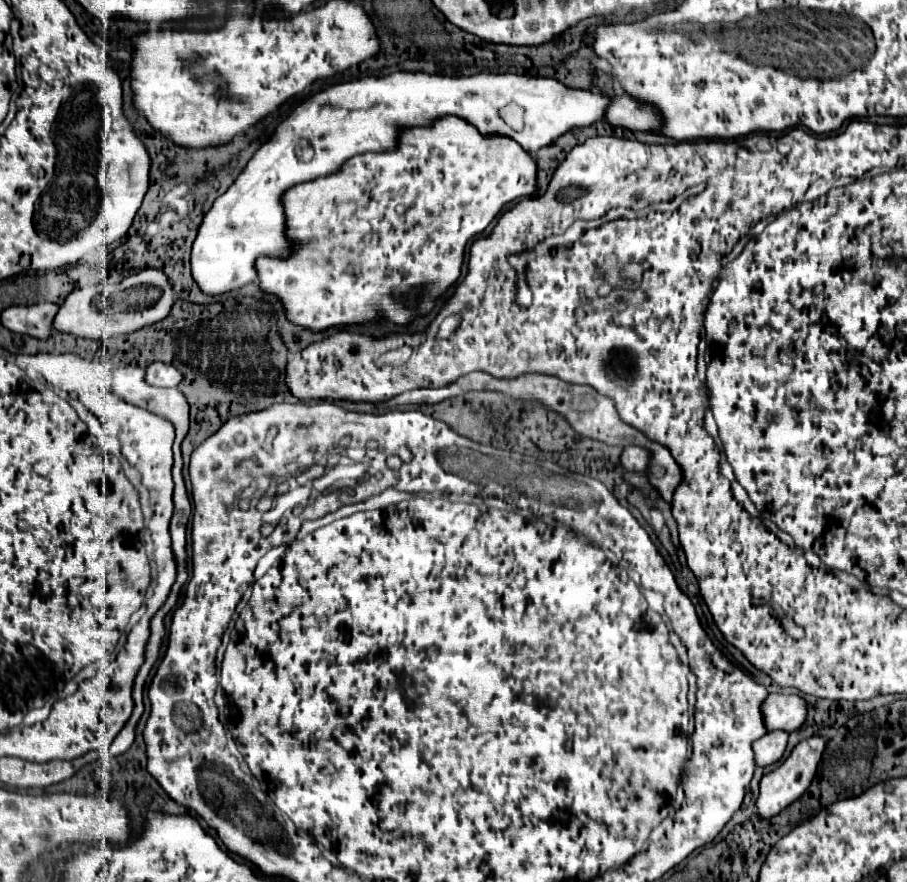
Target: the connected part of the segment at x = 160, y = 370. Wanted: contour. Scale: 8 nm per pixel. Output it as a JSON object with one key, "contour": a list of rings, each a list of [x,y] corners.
{"contour":[[[151,362],[145,368],[145,382],[149,386],[159,386],[159,388],[175,388],[181,382],[181,372],[169,364],[163,362]]]}

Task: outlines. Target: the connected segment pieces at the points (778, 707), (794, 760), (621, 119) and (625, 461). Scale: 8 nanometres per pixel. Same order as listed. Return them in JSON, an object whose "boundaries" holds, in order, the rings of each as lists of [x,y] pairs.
{"boundaries":[[[[769,694],[761,704],[761,714],[767,732],[793,732],[805,722],[807,708],[797,694]]],[[[811,736],[803,742],[799,742],[793,752],[789,754],[789,758],[779,766],[775,768],[773,772],[765,774],[759,782],[759,796],[757,796],[757,816],[767,820],[771,816],[777,816],[781,810],[785,810],[789,804],[793,804],[797,798],[803,796],[803,792],[809,788],[815,772],[817,772],[817,764],[821,762],[821,756],[823,756],[823,750],[827,746],[827,738],[825,736]]],[[[615,96],[611,104],[605,110],[605,120],[611,126],[623,126],[629,130],[655,130],[661,124],[659,114],[651,106],[641,106],[639,102],[633,102],[633,98]]],[[[629,446],[621,454],[621,466],[629,472],[645,472],[645,462],[649,462],[649,454],[637,446]]]]}

